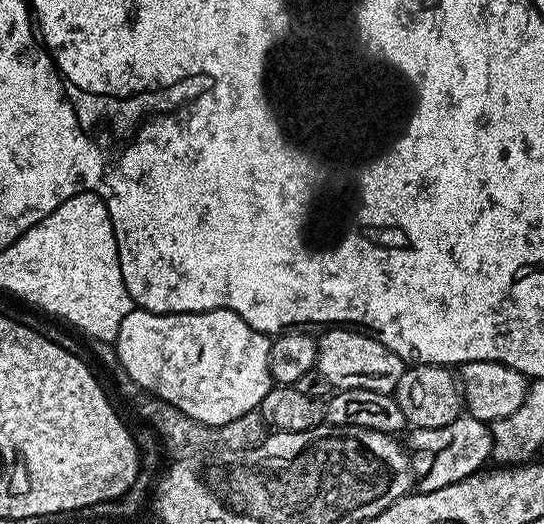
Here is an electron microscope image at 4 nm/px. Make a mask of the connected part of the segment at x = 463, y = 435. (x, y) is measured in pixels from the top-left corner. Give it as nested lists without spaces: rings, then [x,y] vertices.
[[[467,413],[462,414],[460,419],[456,419],[455,421],[451,421],[451,425],[443,425],[439,429],[419,429],[418,427],[412,428],[408,432],[409,435],[409,443],[407,439],[407,447],[411,452],[411,458],[415,464],[416,470],[419,472],[419,487],[420,490],[430,491],[431,489],[443,489],[443,485],[451,485],[454,481],[455,477],[461,477],[466,475],[475,475],[478,471],[482,470],[486,466],[485,462],[490,462],[493,459],[493,428],[490,424],[484,423],[483,421],[479,421],[475,417],[471,417]]]

